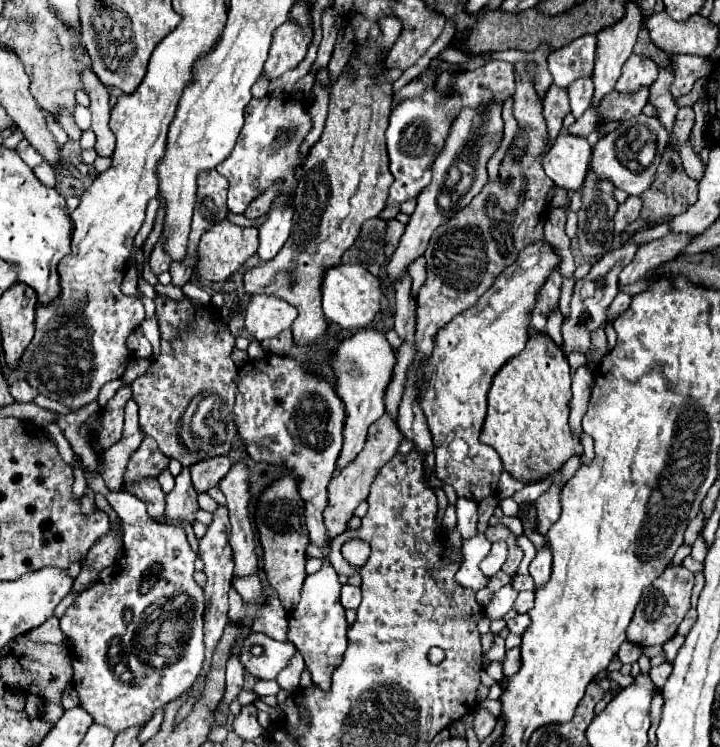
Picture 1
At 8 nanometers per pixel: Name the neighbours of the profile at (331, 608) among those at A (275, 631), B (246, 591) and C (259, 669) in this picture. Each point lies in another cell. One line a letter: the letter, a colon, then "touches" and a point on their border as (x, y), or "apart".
A: touches (287, 625)
B: apart
C: touches (293, 643)

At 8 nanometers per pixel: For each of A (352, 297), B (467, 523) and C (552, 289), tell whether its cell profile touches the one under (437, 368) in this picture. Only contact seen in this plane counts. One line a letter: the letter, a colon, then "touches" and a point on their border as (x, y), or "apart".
A: apart
B: touches (469, 498)
C: touches (537, 299)

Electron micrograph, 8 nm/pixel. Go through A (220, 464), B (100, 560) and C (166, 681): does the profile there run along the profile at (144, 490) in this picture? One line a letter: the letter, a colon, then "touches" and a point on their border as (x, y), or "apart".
A: apart
B: apart
C: touches (146, 508)

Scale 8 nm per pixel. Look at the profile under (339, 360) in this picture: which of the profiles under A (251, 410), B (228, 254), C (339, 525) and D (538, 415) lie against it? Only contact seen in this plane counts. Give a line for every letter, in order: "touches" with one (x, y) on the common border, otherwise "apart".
A: touches (343, 427)
B: apart
C: touches (363, 445)
D: apart

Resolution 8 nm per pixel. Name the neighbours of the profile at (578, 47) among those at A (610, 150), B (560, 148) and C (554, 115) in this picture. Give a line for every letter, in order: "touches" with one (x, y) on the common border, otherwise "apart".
A: apart
B: apart
C: touches (558, 86)

